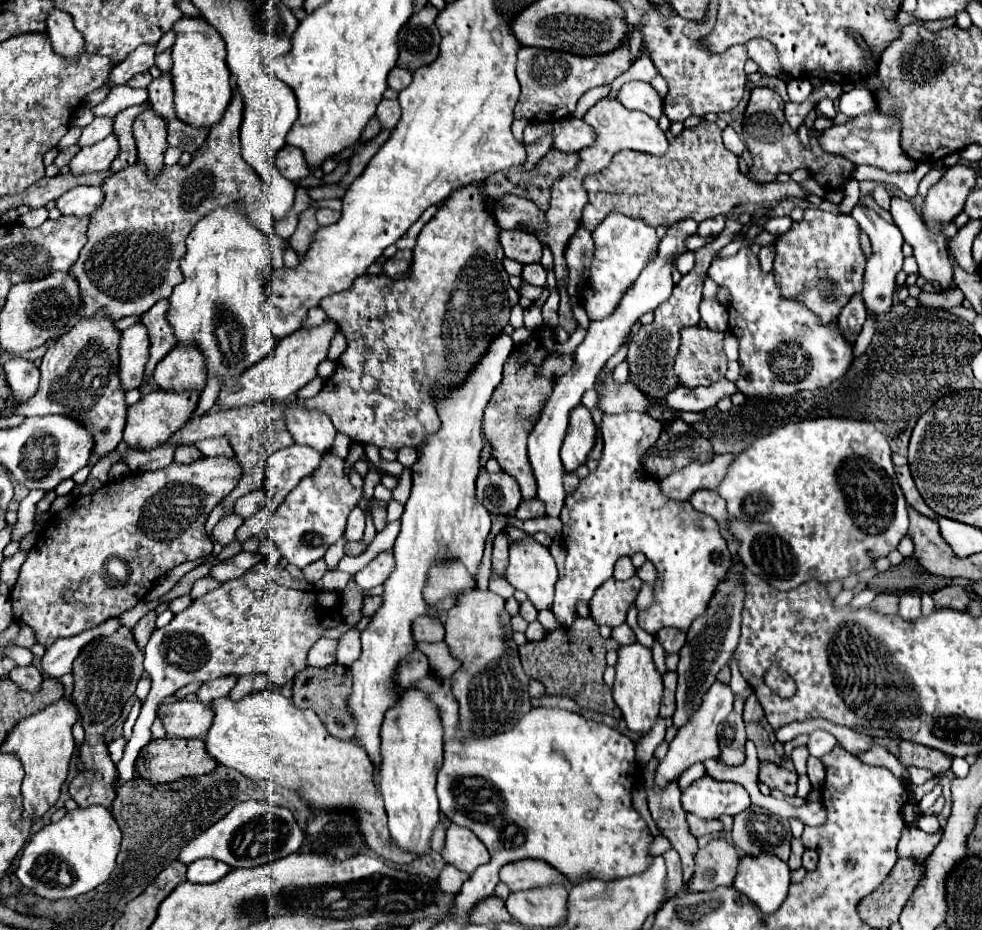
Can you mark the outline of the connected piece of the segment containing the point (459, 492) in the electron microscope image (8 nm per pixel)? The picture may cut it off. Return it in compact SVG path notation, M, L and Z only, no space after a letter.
M504 333L488 349L488 357L480 361L480 369L468 377L468 385L462 385L456 393L436 393L440 401L442 427L424 445L420 445L420 457L412 465L412 493L406 501L402 515L402 529L394 543L396 567L384 583L382 607L372 615L372 621L362 631L362 655L350 667L354 683L348 695L348 713L356 721L354 741L368 753L374 769L380 769L380 727L384 713L396 705L402 689L396 683L398 667L404 659L416 651L412 637L412 621L420 615L430 615L432 605L424 599L428 585L428 571L444 561L462 563L476 581L486 537L490 533L490 513L476 501L474 487L480 471L480 451L484 447L482 417L484 409L502 381L502 367L514 349L514 341Z

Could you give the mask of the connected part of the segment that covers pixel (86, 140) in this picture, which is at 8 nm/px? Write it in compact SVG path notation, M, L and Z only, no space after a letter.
M96 117L88 127L84 127L78 145L86 147L86 145L94 145L98 141L102 141L104 137L108 137L112 133L112 117Z

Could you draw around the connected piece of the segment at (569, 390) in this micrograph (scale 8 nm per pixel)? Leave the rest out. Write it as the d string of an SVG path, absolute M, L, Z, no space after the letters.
M656 257L652 263L648 263L644 267L644 271L640 273L640 277L634 281L632 289L628 289L628 293L622 297L620 305L616 307L616 311L612 315L608 315L602 321L590 321L588 327L588 335L586 339L576 347L576 361L574 367L562 375L560 379L554 381L554 391L552 397L548 399L544 413L540 417L540 421L536 423L536 427L532 429L530 437L528 437L528 461L532 465L536 483L538 483L538 499L546 505L546 515L550 517L558 517L564 505L564 467L560 461L560 445L568 427L568 415L570 411L580 403L580 397L584 391L592 389L596 383L596 375L600 373L600 369L604 367L604 363L620 349L620 345L624 345L624 339L628 337L632 325L648 311L654 311L660 303L664 303L670 293L672 293L672 263L664 261L662 257Z

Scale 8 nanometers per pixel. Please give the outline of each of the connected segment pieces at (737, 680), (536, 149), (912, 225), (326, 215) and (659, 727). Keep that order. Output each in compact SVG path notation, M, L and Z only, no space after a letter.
M730 663L730 669L732 675L729 686L731 687L733 694L746 700L753 693L753 689L742 677L737 663Z
M550 131L544 137L540 137L536 143L526 145L526 153L528 153L528 159L526 159L526 165L524 165L526 169L532 169L532 165L536 161L540 161L540 157L544 157L552 149L552 137L554 137L554 133Z
M894 195L892 197L892 207L890 207L890 215L894 217L894 225L902 231L904 235L904 241L908 245L912 245L914 249L914 257L916 257L916 263L920 267L920 275L928 281L938 281L944 289L950 289L952 287L952 267L948 265L948 253L946 253L946 243L942 237L932 237L932 233L928 233L922 217L914 211L912 203L906 199L906 197L900 197L900 195Z
M320 209L316 213L316 219L318 219L319 226L328 226L340 219L340 213L338 211L332 211L332 209Z
M658 716L654 727L636 742L637 760L643 764L647 764L653 757L656 748L664 741L665 733L665 720Z

